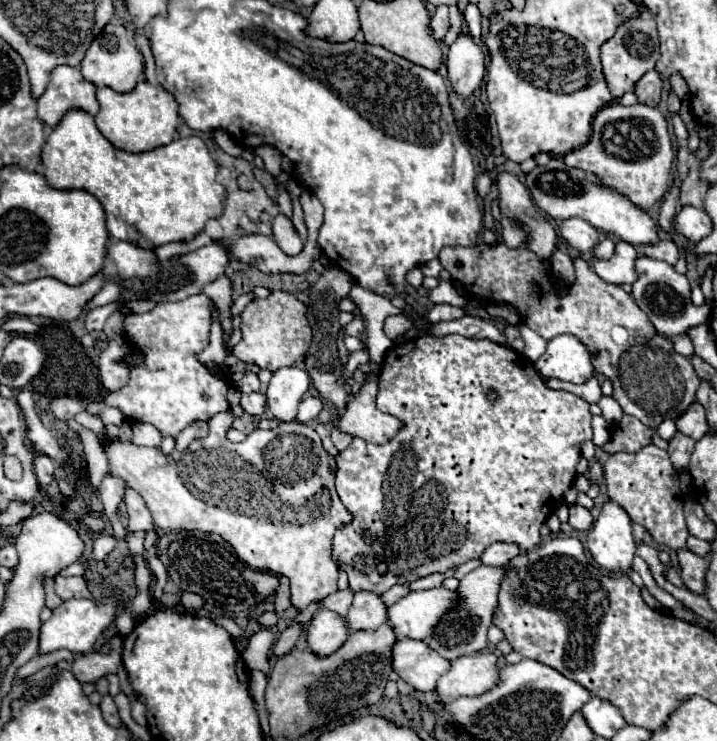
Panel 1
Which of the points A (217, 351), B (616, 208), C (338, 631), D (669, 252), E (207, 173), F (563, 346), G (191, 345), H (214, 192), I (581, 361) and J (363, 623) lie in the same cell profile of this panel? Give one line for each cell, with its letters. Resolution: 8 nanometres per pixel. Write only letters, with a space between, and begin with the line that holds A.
A
B
C
D
E H
F I
G
J

